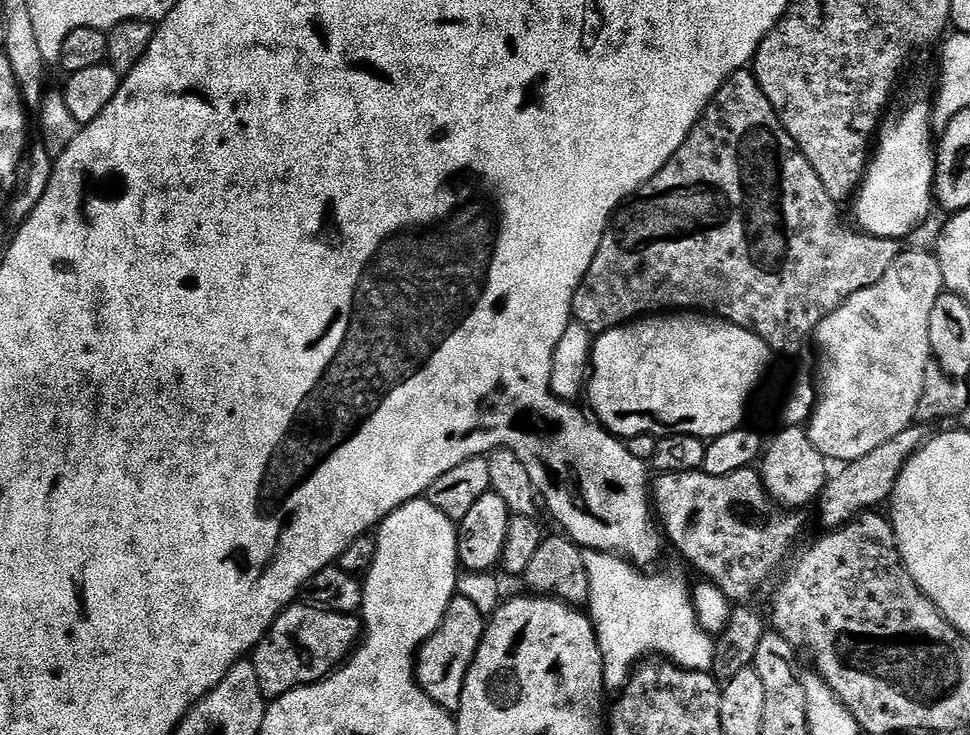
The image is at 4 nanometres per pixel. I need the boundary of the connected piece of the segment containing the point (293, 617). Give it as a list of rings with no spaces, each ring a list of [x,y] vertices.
[[[296,602],[285,608],[269,626],[267,634],[261,638],[250,656],[265,697],[275,698],[292,692],[303,684],[314,684],[323,680],[357,647],[361,636],[361,621],[347,612],[327,612],[324,608],[309,606],[304,602]]]

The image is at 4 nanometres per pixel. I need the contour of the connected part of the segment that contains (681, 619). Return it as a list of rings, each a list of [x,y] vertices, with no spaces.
[[[585,551],[584,561],[590,578],[586,608],[593,626],[596,627],[596,641],[604,663],[604,686],[609,693],[623,693],[624,687],[628,685],[628,677],[647,657],[644,656],[647,652],[656,652],[652,654],[659,654],[676,667],[689,672],[711,673],[716,649],[713,637],[701,628],[700,621],[696,619],[693,601],[689,593],[688,596],[684,593],[678,581],[663,580],[660,576],[643,576],[640,573],[643,571],[637,570],[629,561],[603,552]]]

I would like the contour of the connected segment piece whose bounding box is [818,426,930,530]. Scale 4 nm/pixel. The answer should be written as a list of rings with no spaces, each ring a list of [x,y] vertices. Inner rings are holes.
[[[913,426],[902,430],[902,434],[895,435],[888,442],[882,442],[870,454],[863,455],[857,460],[847,461],[841,472],[833,471],[820,491],[818,505],[820,504],[820,520],[828,530],[844,527],[845,524],[865,515],[869,510],[876,510],[879,504],[887,505],[896,489],[898,478],[907,466],[908,459],[920,448],[923,448],[929,439],[930,432],[927,427]]]

